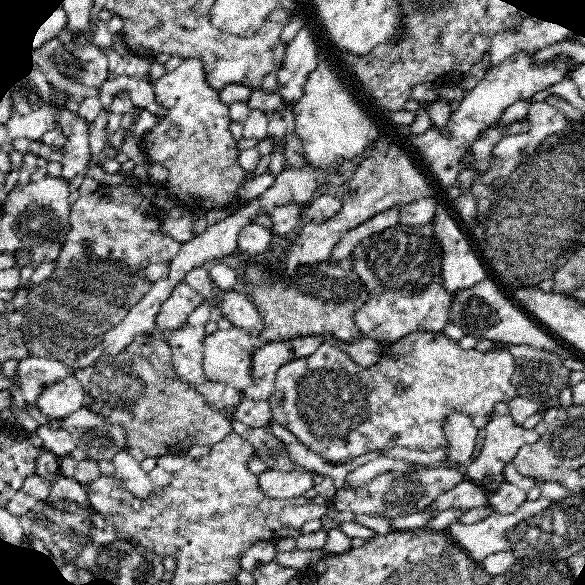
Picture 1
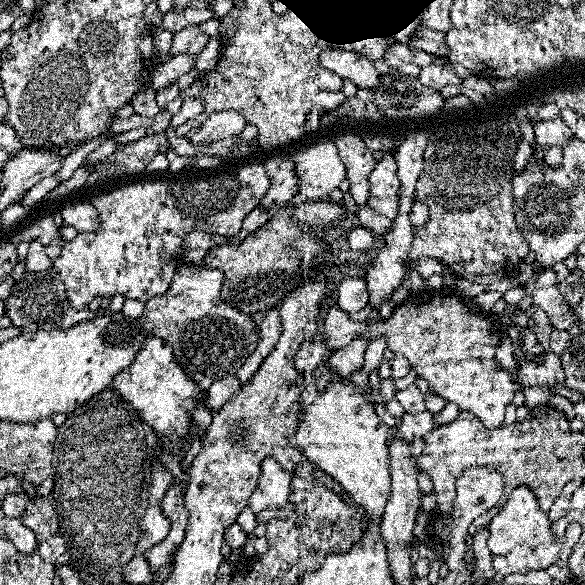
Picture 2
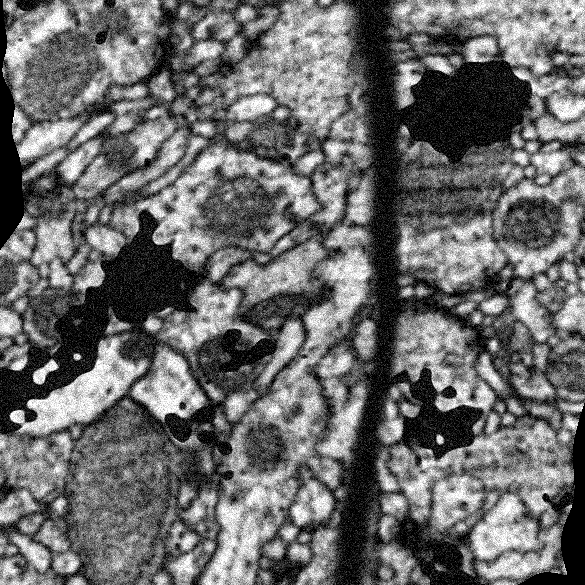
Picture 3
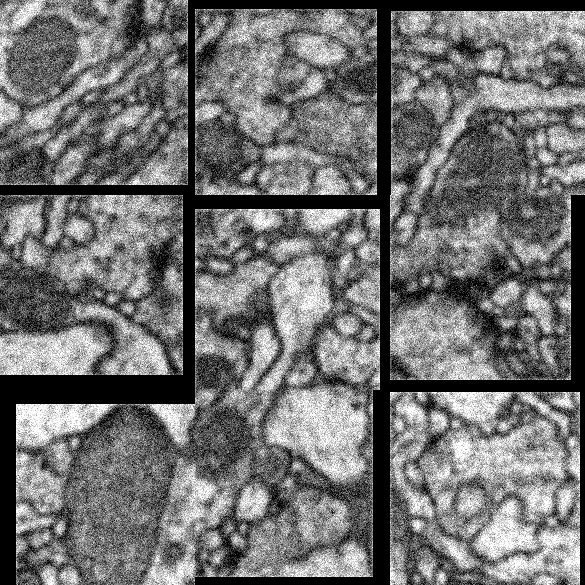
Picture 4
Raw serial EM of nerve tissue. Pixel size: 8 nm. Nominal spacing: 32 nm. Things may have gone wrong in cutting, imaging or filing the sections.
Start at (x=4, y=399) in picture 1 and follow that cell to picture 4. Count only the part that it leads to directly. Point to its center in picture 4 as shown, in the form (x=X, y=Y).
(x=488, y=62)

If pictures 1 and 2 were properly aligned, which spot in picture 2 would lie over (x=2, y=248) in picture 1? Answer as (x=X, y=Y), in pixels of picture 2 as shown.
(x=566, y=169)

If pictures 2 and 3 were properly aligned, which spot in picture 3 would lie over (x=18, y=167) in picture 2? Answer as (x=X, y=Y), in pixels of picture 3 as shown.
(x=22, y=146)

